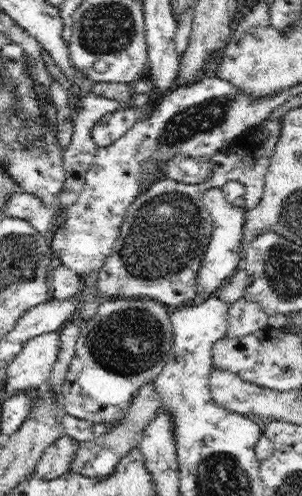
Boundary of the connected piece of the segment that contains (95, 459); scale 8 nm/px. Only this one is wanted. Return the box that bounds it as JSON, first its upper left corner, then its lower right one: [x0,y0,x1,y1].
[70,383,161,479]

